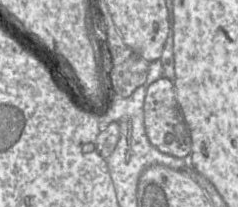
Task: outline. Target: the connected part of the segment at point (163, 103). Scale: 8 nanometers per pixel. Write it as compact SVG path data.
M161 77L148 87L144 102L144 124L150 143L160 152L177 158L189 158L192 146L190 131L177 102L174 83L168 78Z

